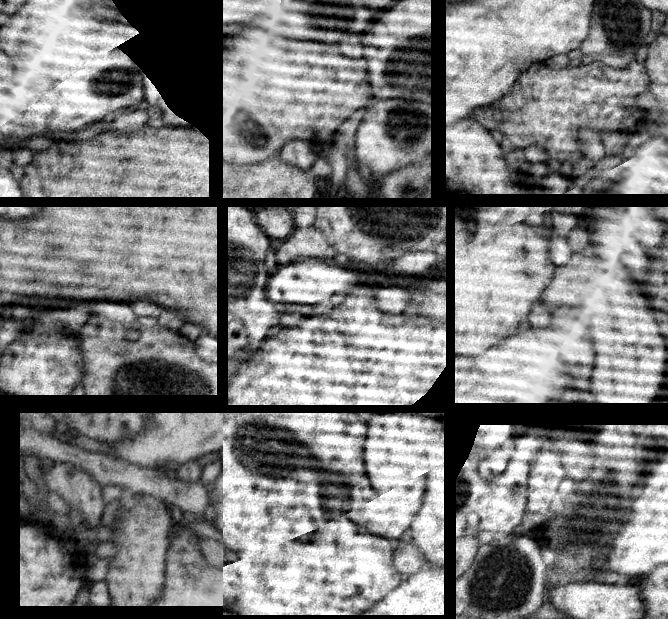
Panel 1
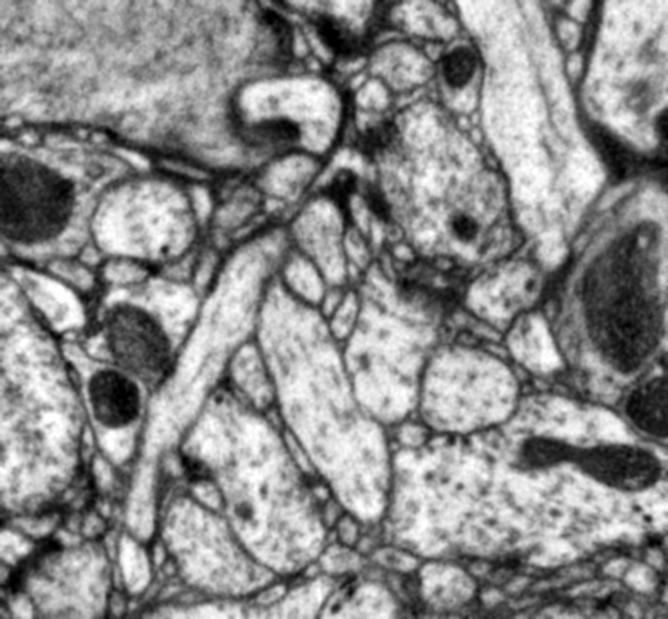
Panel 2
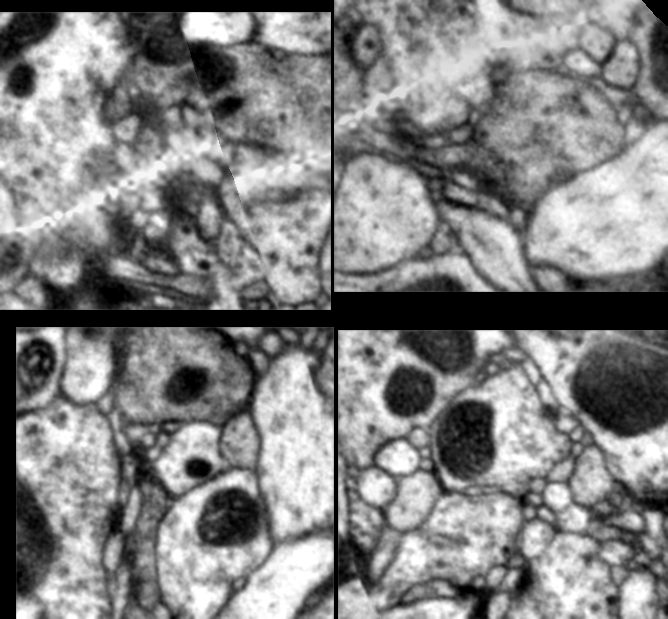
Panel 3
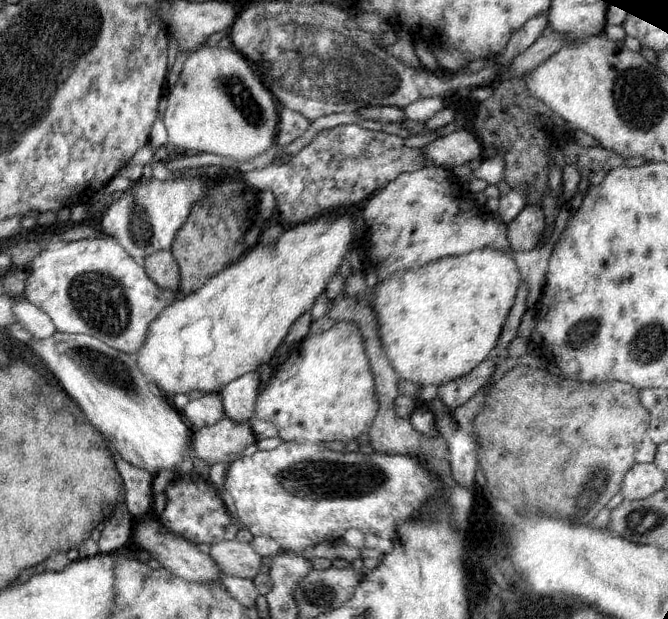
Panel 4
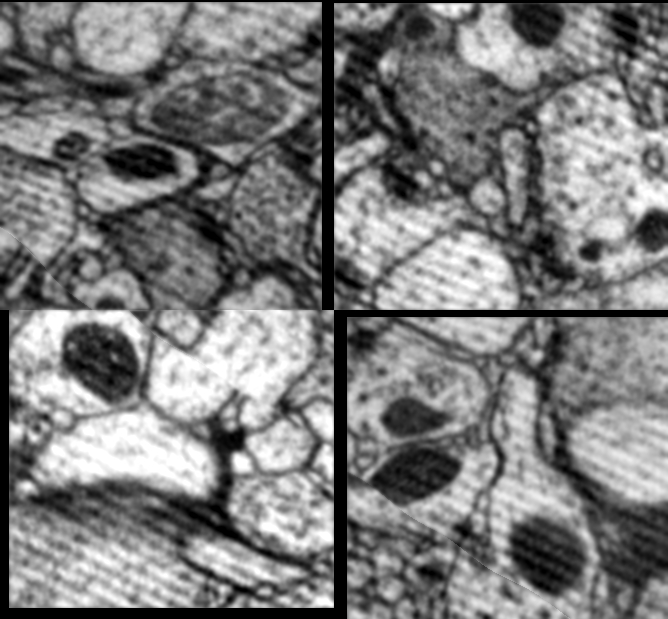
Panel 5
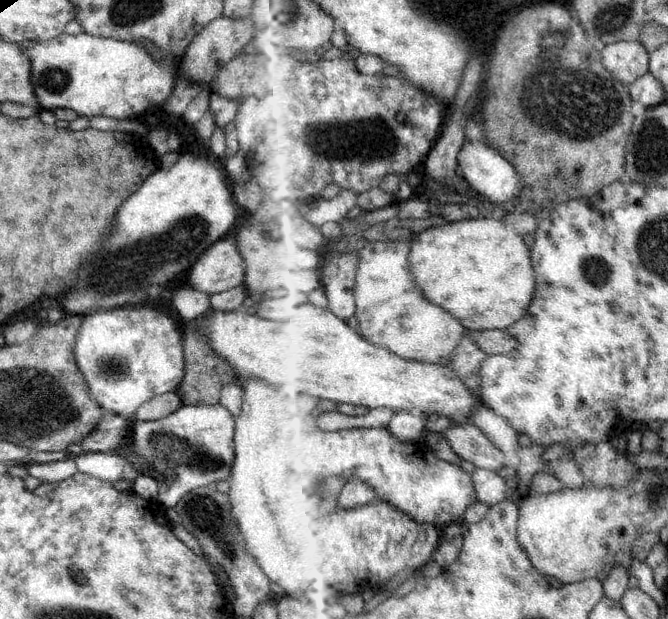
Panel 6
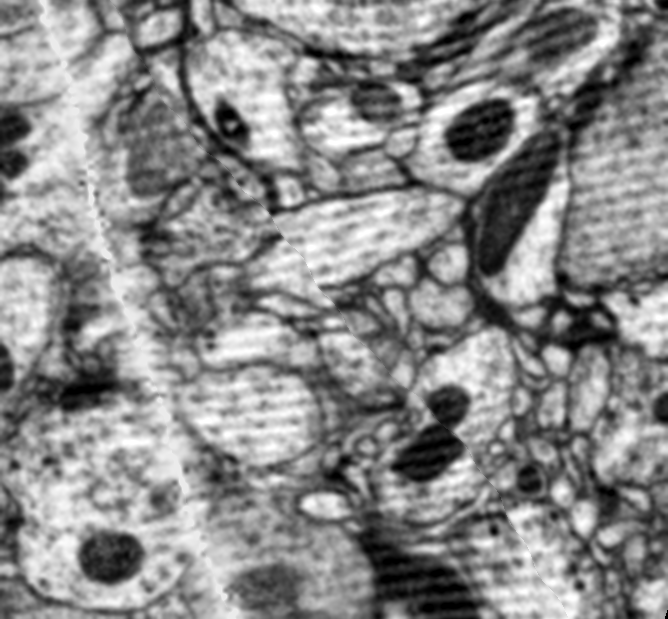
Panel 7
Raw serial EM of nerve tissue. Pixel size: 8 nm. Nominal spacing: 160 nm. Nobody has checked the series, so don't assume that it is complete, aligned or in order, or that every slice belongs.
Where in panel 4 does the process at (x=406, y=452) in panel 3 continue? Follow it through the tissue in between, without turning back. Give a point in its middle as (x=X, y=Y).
(x=238, y=400)

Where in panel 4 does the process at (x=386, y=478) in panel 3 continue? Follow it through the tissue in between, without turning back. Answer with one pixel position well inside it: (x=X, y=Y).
(x=203, y=412)

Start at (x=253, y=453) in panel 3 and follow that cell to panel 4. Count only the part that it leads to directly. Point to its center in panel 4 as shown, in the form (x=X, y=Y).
(x=163, y=269)

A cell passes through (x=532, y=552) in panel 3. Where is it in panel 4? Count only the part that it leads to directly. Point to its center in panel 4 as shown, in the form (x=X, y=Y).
(x=234, y=558)

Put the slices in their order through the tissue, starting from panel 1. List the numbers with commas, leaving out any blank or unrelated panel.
1, 2, 6, 7, 4, 5, 3

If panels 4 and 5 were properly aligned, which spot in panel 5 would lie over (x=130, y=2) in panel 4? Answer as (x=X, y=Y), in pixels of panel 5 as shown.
(x=4, y=131)

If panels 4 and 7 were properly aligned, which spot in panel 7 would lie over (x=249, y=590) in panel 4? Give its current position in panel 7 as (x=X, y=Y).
(x=571, y=439)

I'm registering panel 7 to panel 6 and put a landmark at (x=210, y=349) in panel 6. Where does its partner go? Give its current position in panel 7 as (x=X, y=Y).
(x=397, y=199)

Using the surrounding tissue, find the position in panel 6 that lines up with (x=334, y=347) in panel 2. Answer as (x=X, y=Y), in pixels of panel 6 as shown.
(x=345, y=327)

